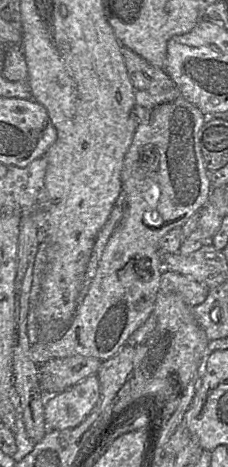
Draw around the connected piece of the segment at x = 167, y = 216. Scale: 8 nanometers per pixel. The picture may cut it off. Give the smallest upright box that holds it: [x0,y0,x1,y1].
[29,86,212,365]

